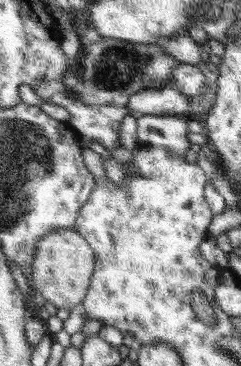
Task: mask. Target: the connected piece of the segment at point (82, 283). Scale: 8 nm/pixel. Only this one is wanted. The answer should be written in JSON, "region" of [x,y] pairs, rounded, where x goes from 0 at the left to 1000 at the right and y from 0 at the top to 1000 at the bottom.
{"region":[[[241,626],[149,664],[133,705],[133,776],[149,798],[237,842],[295,844],[340,831],[390,746],[390,689],[303,626]]]}

